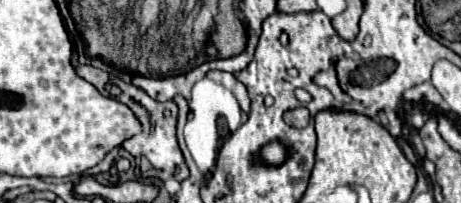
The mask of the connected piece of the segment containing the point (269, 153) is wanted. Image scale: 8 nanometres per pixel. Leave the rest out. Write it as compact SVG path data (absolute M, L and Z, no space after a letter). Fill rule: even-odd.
M270 142L268 146L264 146L260 150L260 158L262 162L266 164L272 164L272 166L278 166L286 160L286 148L280 144L280 142Z

